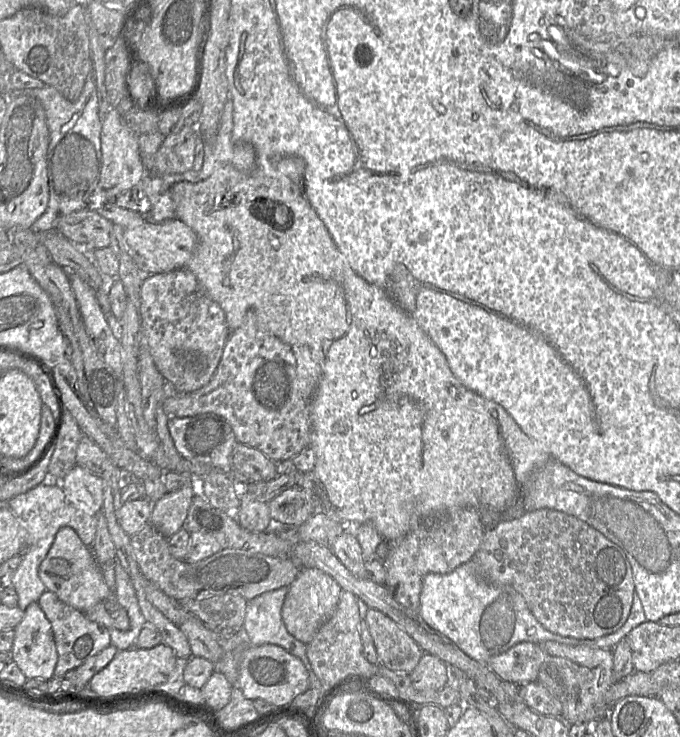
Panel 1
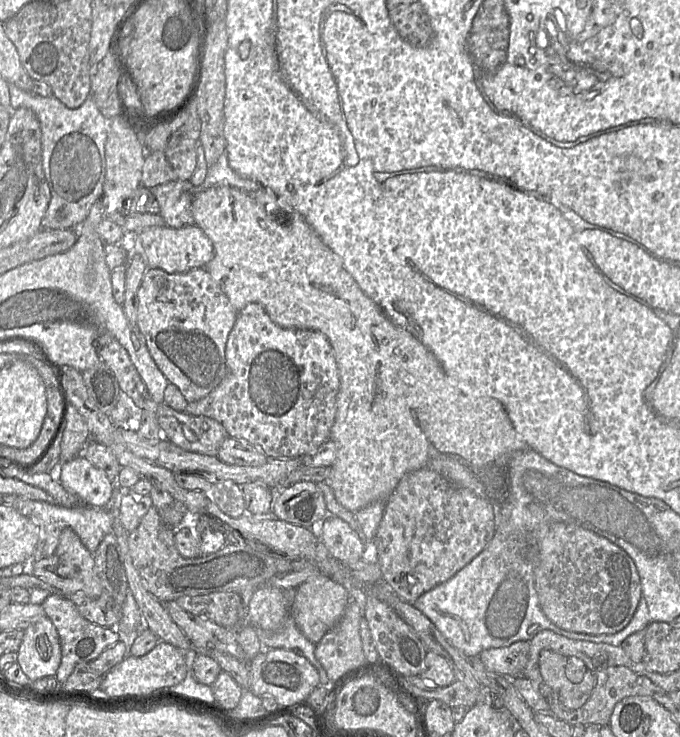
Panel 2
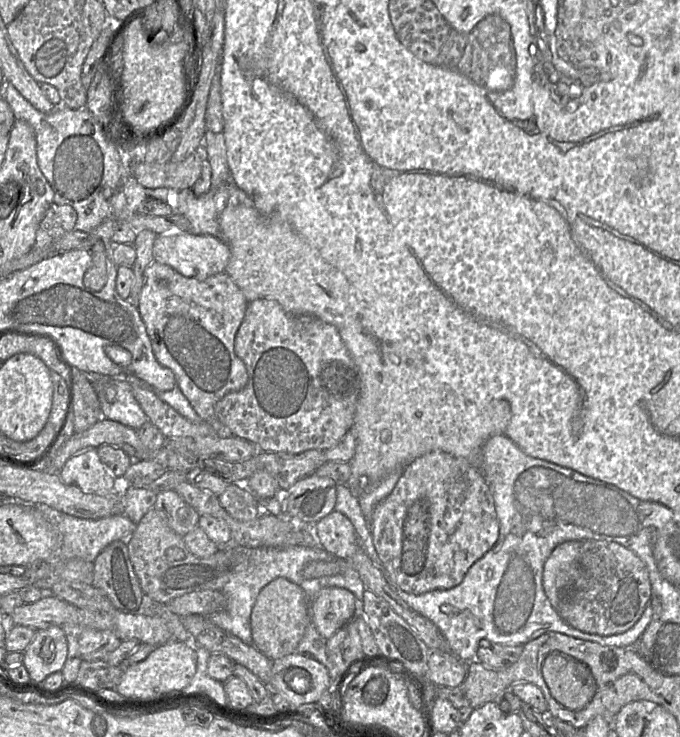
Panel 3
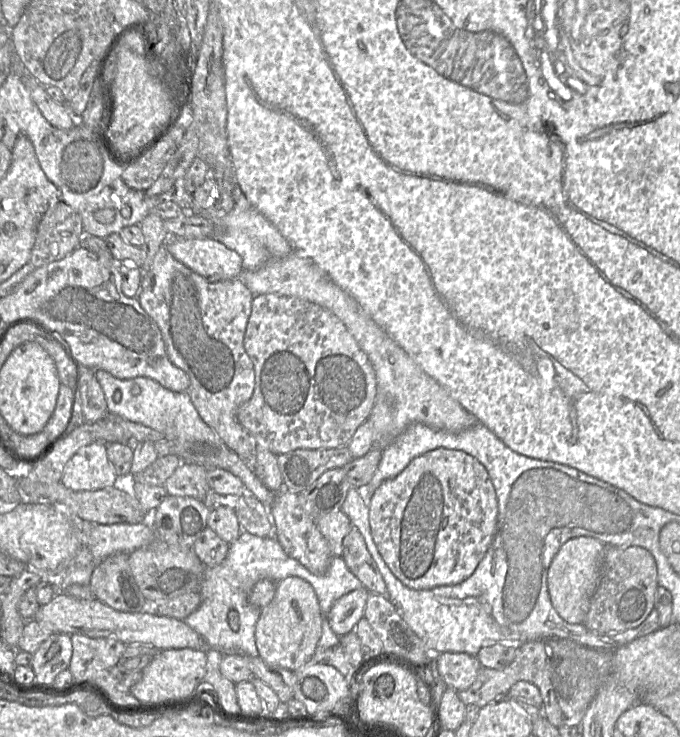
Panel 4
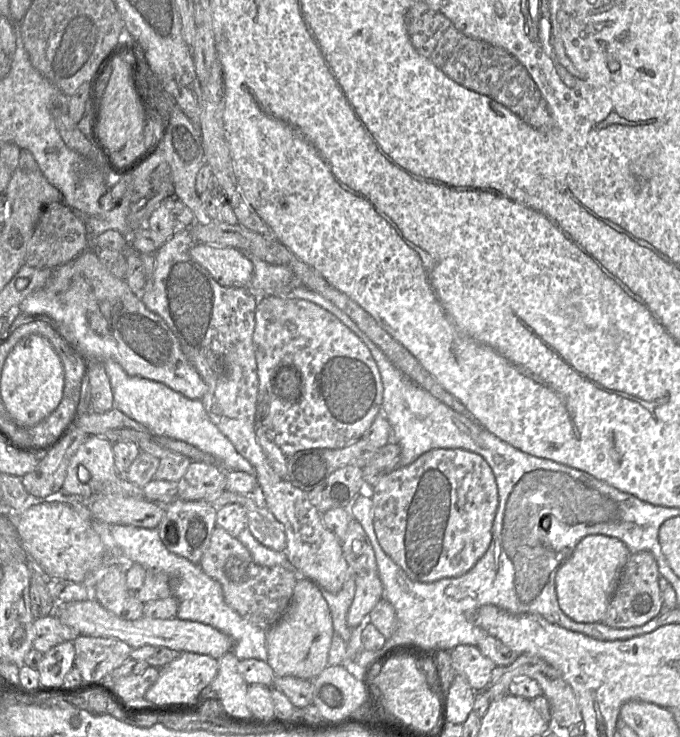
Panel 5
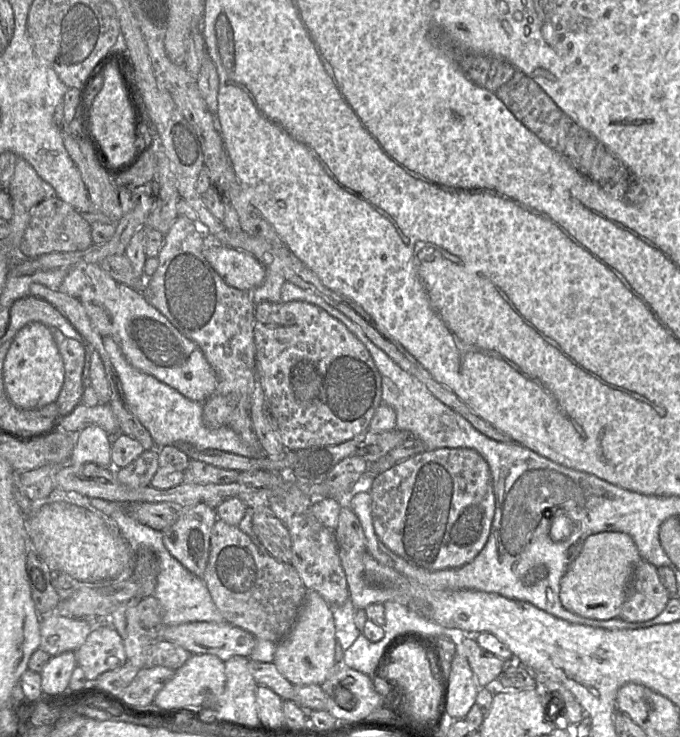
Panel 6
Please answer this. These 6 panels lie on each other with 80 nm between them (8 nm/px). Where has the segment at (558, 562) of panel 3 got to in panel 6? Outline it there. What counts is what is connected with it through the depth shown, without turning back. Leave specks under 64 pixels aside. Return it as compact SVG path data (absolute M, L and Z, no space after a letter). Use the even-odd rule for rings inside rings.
M606 531L590 535L561 579L559 597L563 607L584 618L609 620L619 617L640 560L639 551L628 534Z

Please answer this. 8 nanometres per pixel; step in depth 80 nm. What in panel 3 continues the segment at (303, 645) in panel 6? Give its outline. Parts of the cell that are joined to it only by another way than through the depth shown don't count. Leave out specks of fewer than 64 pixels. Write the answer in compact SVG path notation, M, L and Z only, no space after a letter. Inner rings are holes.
M277 578L259 593L250 625L253 645L272 660L295 653L310 622L310 598L304 589L286 578Z

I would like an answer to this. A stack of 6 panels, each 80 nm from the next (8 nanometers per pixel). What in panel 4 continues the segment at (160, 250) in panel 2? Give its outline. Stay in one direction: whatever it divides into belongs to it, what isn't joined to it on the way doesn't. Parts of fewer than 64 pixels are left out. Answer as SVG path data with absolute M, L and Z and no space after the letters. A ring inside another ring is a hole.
M217 238L170 239L166 242L166 246L175 259L209 282L238 278L244 270L240 255L226 247Z

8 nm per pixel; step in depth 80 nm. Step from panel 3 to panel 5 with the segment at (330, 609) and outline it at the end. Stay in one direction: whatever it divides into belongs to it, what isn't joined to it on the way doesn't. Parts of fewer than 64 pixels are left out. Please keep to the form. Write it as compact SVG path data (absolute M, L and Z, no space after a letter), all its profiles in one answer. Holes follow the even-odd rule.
M356 573L355 594L347 613L347 624L356 628L383 599L383 584L378 573Z

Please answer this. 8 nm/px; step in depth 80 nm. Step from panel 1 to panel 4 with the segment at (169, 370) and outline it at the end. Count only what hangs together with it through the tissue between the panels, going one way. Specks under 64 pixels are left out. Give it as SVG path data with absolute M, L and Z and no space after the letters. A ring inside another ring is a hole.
M165 243L159 248L150 269L143 274L141 289L135 297L159 327L170 361L188 375L190 385L185 392L202 420L252 467L256 460L255 437L237 419L238 408L251 398L255 385L254 366L243 343L254 298L252 292L240 278L209 282L175 259Z

